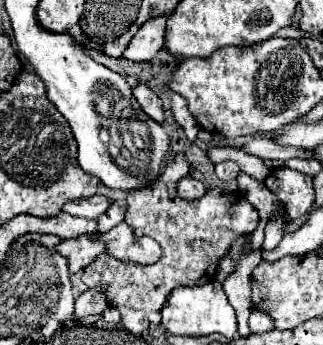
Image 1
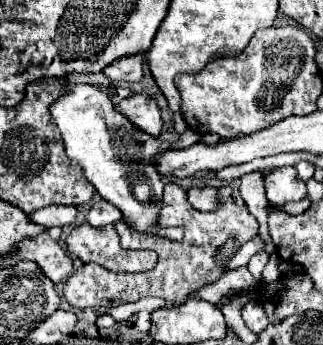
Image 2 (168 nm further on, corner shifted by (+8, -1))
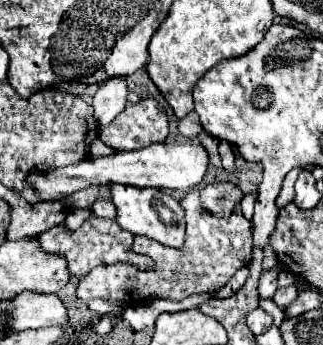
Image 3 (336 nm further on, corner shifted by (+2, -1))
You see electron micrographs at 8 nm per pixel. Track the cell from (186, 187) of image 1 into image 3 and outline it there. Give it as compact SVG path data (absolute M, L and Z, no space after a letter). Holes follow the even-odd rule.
M210 183L200 187L200 203L206 211L218 217L232 215L244 193L234 183Z

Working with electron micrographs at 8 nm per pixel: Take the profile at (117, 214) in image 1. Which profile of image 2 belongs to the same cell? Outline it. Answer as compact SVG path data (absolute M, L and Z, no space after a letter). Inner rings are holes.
M98 201L92 205L90 213L88 213L88 223L92 227L104 227L104 225L112 225L116 221L120 221L122 215L120 211L116 211L116 207L112 207L112 203L108 201Z

